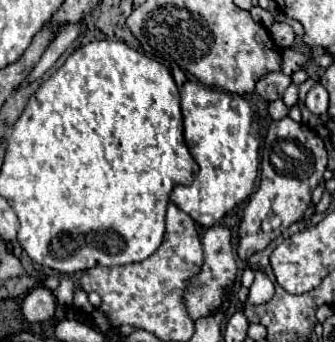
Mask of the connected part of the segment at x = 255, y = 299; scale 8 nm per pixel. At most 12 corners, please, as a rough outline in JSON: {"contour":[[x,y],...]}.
{"contour":[[255,276],[249,304],[265,304],[273,296],[273,282]]}

